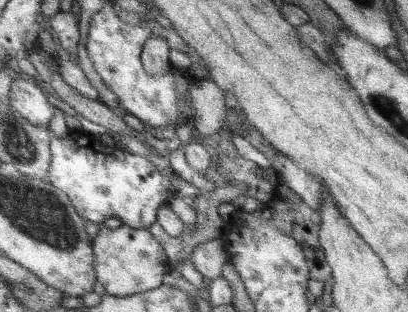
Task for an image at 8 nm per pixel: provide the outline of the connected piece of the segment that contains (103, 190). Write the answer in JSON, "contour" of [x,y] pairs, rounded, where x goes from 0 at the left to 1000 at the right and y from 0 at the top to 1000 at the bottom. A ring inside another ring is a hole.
{"contour":[[[172,423],[157,446],[125,449],[127,522],[113,571],[147,603],[203,702],[248,721],[267,696],[289,696],[301,721],[363,734],[382,712],[395,657],[412,657],[412,631],[434,622],[419,580],[385,535],[346,497],[255,471],[250,458],[216,458],[201,426]]]}

